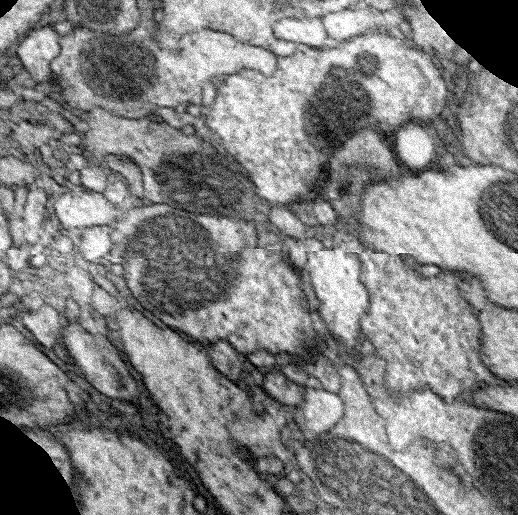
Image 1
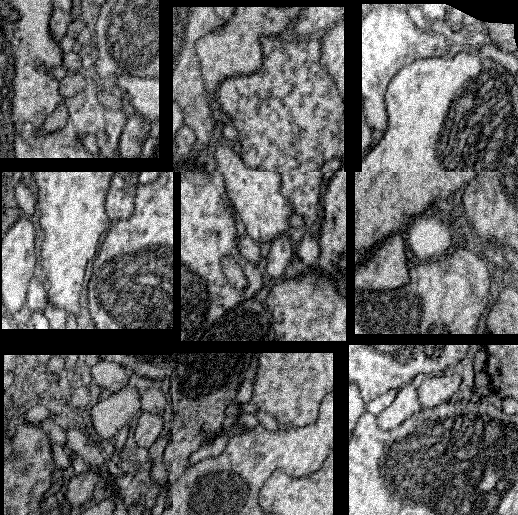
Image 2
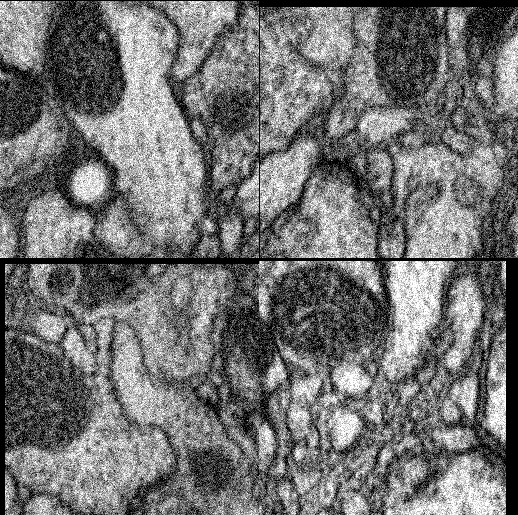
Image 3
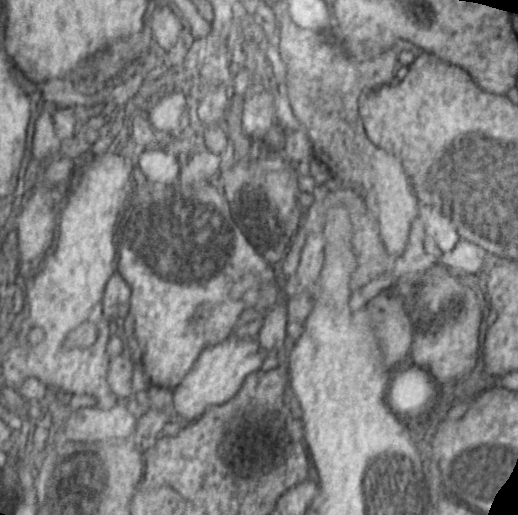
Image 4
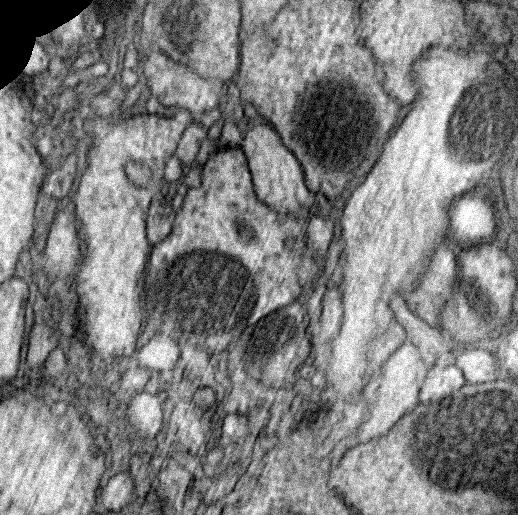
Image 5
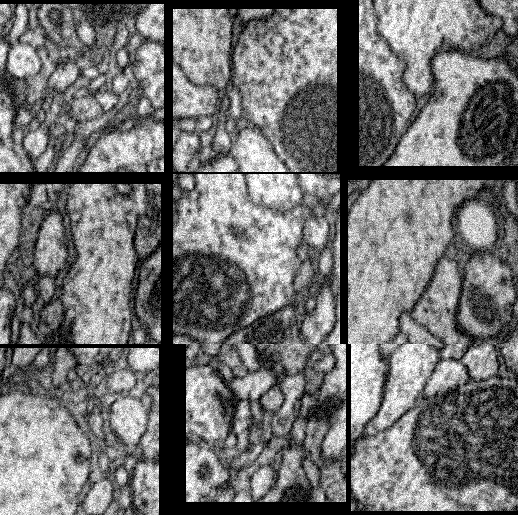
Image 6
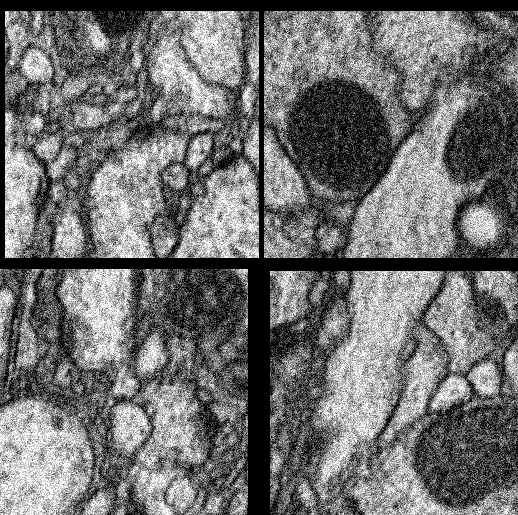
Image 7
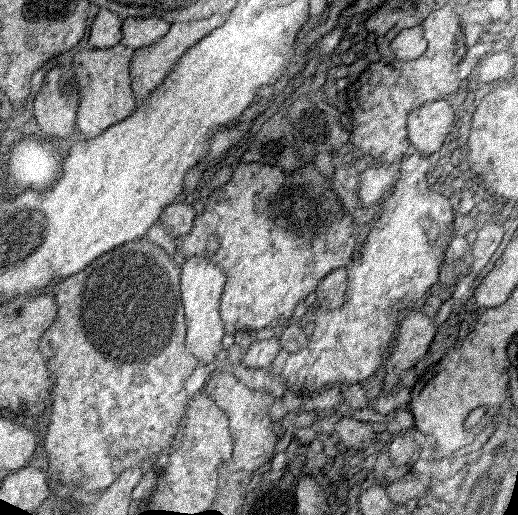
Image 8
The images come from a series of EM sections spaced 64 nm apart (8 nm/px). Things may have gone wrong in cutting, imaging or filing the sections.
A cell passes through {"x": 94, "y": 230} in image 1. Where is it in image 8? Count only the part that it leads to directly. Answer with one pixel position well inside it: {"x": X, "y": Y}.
{"x": 372, "y": 184}

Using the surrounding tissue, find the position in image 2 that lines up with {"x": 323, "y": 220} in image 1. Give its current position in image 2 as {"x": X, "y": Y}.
{"x": 306, "y": 243}

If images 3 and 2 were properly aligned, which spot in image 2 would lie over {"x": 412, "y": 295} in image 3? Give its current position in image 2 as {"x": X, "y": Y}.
{"x": 73, "y": 246}

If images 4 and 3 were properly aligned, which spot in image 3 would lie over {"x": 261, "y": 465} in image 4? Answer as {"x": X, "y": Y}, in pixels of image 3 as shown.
{"x": 226, "y": 89}

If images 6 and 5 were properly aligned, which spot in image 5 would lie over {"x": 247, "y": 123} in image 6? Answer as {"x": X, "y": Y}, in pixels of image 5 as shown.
{"x": 255, "y": 114}

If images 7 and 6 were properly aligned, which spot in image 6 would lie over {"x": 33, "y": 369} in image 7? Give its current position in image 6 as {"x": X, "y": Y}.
{"x": 30, "y": 362}

